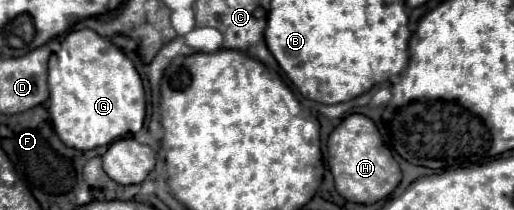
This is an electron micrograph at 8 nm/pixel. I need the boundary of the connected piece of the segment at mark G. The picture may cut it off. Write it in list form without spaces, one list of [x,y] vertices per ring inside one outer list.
[[[89,28],[69,32],[61,50],[49,58],[49,92],[53,128],[71,148],[93,150],[143,128],[145,90],[133,62]]]

